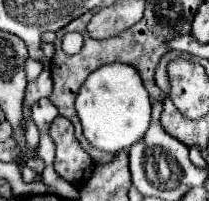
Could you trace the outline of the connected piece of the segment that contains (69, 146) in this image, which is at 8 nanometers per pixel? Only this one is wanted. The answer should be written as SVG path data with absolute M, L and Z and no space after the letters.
M59 115L51 123L49 135L57 147L55 171L61 177L67 177L69 183L83 183L85 177L89 179L93 171L93 159L81 149L79 141L75 139L73 123Z

